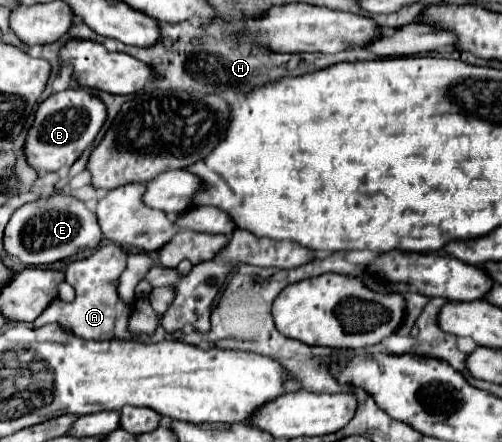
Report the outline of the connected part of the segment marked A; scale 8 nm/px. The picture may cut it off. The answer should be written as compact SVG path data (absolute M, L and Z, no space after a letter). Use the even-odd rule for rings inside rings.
M104 245L96 249L90 257L74 261L66 269L66 281L74 287L76 299L72 303L64 303L60 299L54 299L48 309L34 321L36 327L42 327L46 323L58 323L62 329L74 333L82 339L132 339L128 331L128 319L132 315L132 307L126 305L120 297L112 281L120 277L120 273L126 269L126 253L118 245Z

